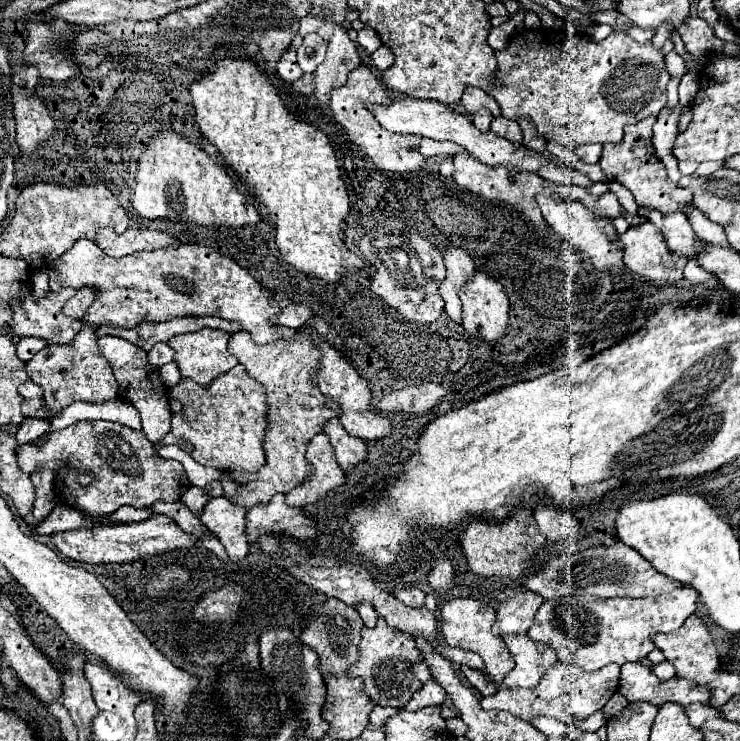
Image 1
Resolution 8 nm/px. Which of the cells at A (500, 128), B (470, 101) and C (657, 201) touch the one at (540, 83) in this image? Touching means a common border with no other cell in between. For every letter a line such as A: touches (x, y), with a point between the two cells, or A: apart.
A: touches (508, 118)
B: touches (496, 101)
C: touches (626, 126)

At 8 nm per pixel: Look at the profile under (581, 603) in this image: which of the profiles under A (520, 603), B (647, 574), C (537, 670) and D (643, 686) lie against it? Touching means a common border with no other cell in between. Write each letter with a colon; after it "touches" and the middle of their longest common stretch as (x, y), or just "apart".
A: touches (534, 617)
B: touches (614, 596)
C: touches (543, 644)
D: touches (631, 661)

